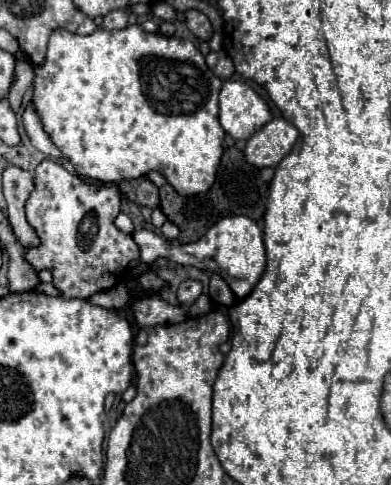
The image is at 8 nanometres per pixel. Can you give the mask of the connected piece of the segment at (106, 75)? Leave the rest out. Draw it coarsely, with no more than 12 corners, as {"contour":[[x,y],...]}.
{"contour":[[56,29],[32,103],[82,179],[210,189],[192,41]]}

